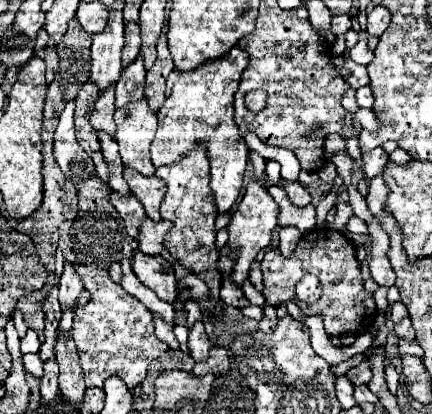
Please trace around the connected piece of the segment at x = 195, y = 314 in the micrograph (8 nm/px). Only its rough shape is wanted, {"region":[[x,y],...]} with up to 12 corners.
{"region":[[196,301],[186,303],[188,323],[192,327],[196,321],[202,321],[206,311],[202,311]]}

